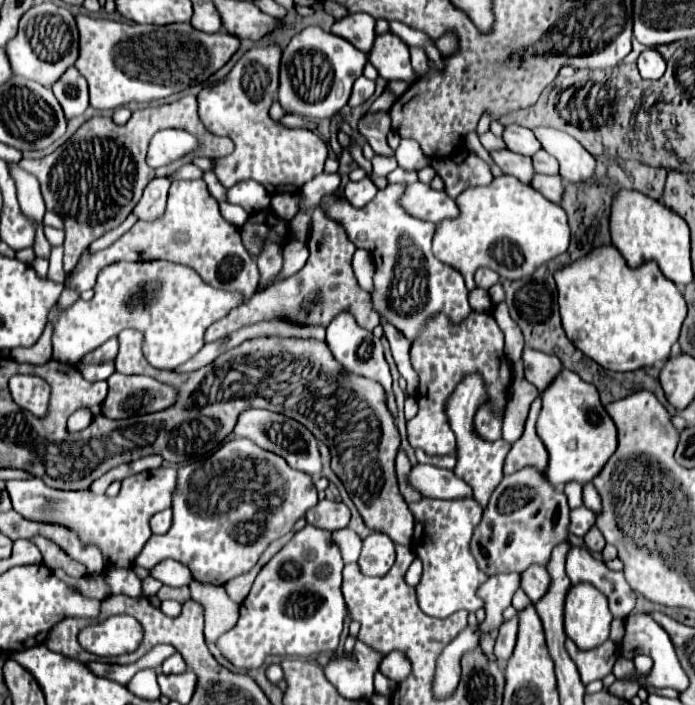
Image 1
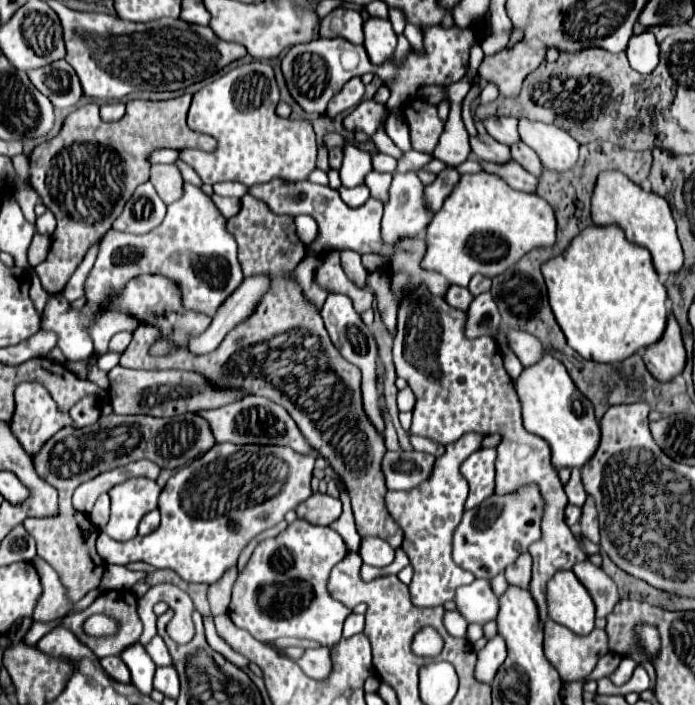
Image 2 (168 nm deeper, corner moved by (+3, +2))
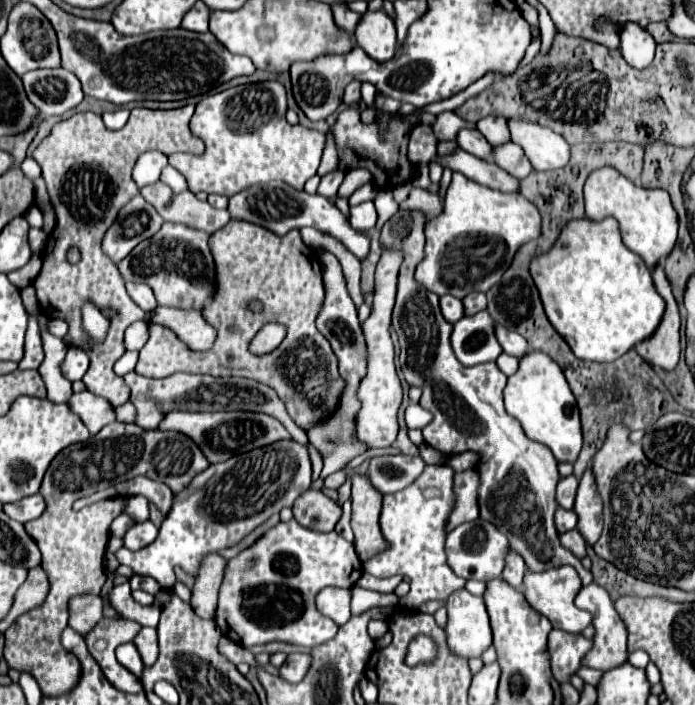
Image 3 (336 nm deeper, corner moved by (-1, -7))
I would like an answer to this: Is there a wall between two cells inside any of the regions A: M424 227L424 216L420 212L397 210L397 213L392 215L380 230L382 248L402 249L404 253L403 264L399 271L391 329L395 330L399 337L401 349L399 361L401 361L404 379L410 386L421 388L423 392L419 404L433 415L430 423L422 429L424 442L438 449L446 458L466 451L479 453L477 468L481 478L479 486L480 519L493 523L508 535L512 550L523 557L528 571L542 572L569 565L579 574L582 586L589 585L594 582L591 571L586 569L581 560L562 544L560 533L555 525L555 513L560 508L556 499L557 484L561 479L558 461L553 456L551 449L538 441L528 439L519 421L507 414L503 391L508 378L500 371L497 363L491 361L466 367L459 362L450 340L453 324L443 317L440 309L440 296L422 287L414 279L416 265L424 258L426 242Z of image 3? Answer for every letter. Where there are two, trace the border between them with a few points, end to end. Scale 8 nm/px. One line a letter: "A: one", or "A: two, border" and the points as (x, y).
A: one

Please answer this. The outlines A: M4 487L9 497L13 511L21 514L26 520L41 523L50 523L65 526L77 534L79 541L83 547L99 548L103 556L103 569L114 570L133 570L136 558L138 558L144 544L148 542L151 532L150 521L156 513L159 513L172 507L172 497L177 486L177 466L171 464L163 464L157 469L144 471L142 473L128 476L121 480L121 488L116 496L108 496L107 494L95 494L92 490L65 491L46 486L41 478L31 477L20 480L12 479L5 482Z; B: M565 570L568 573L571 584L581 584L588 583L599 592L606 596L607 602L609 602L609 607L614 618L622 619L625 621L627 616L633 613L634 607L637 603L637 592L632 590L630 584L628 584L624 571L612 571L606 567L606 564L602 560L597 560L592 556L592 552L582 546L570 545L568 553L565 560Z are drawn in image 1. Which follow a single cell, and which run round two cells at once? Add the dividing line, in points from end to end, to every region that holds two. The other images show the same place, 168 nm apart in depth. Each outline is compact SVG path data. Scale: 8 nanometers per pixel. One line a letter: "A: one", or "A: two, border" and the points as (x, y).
A: one
B: one

